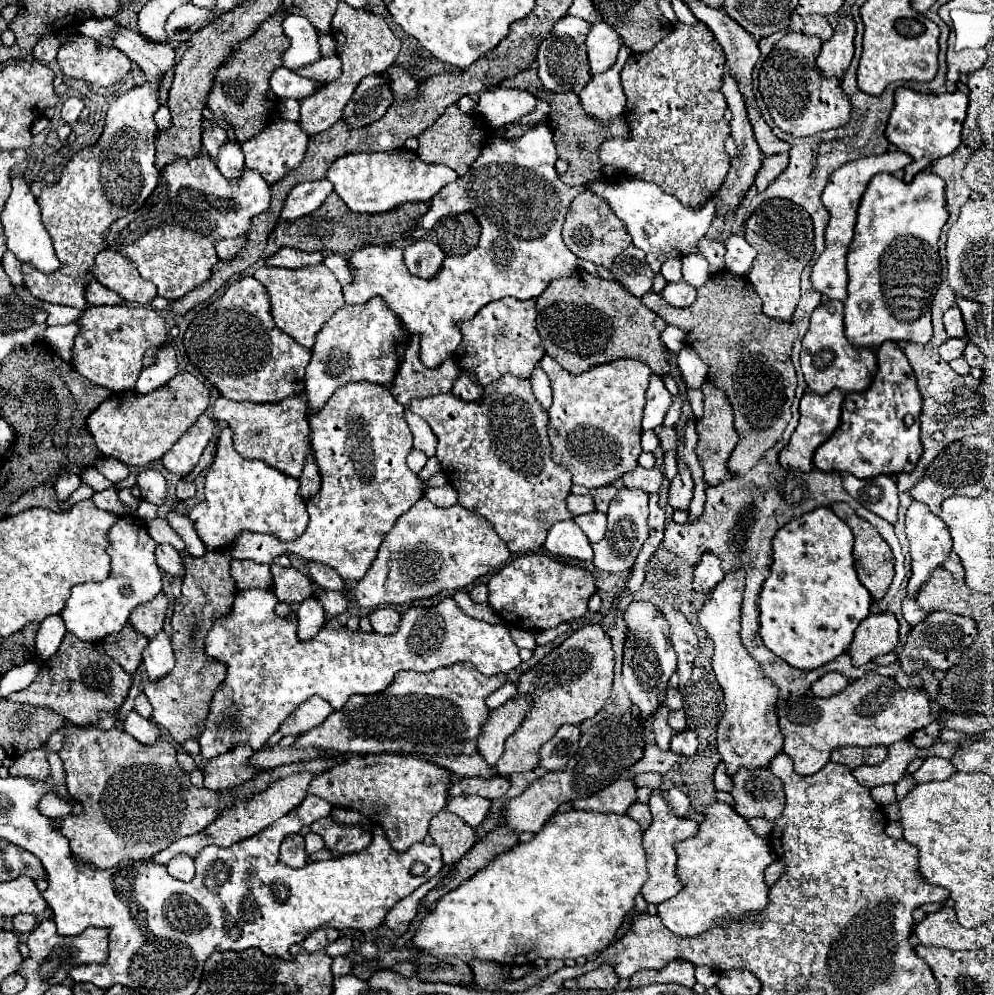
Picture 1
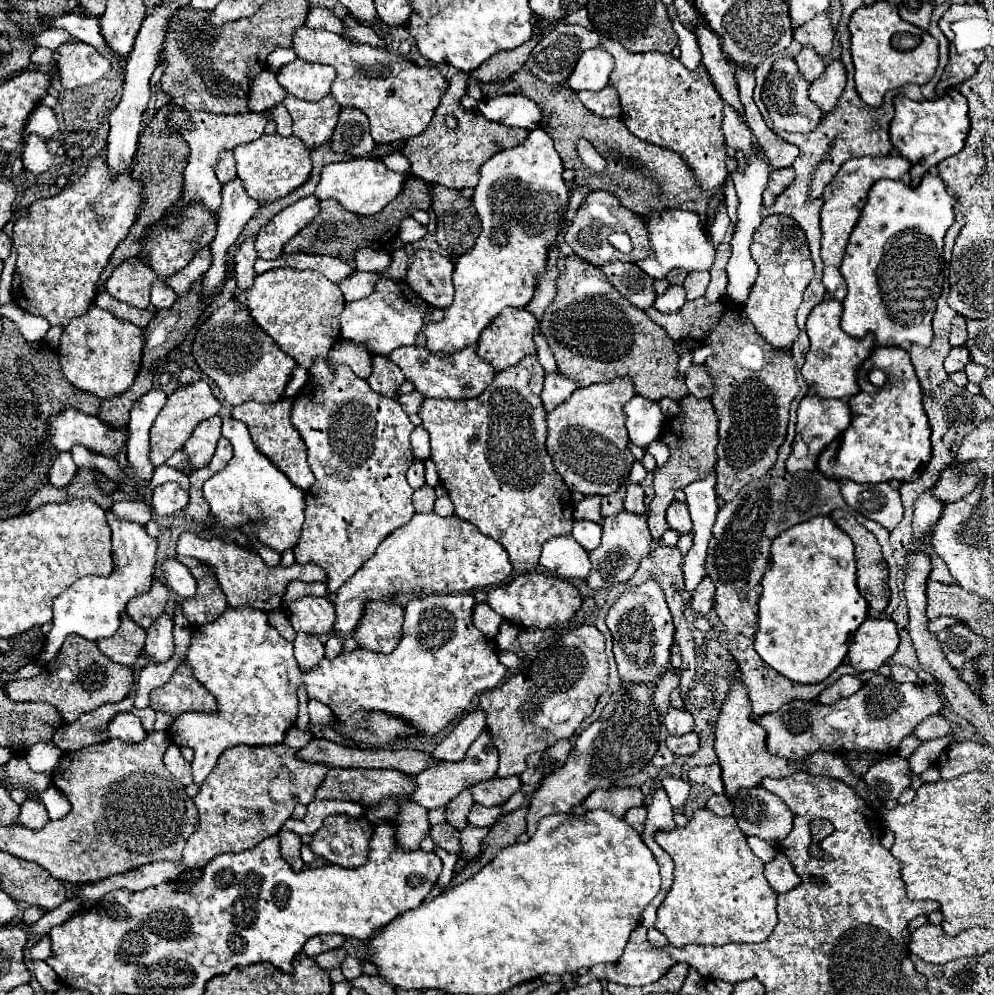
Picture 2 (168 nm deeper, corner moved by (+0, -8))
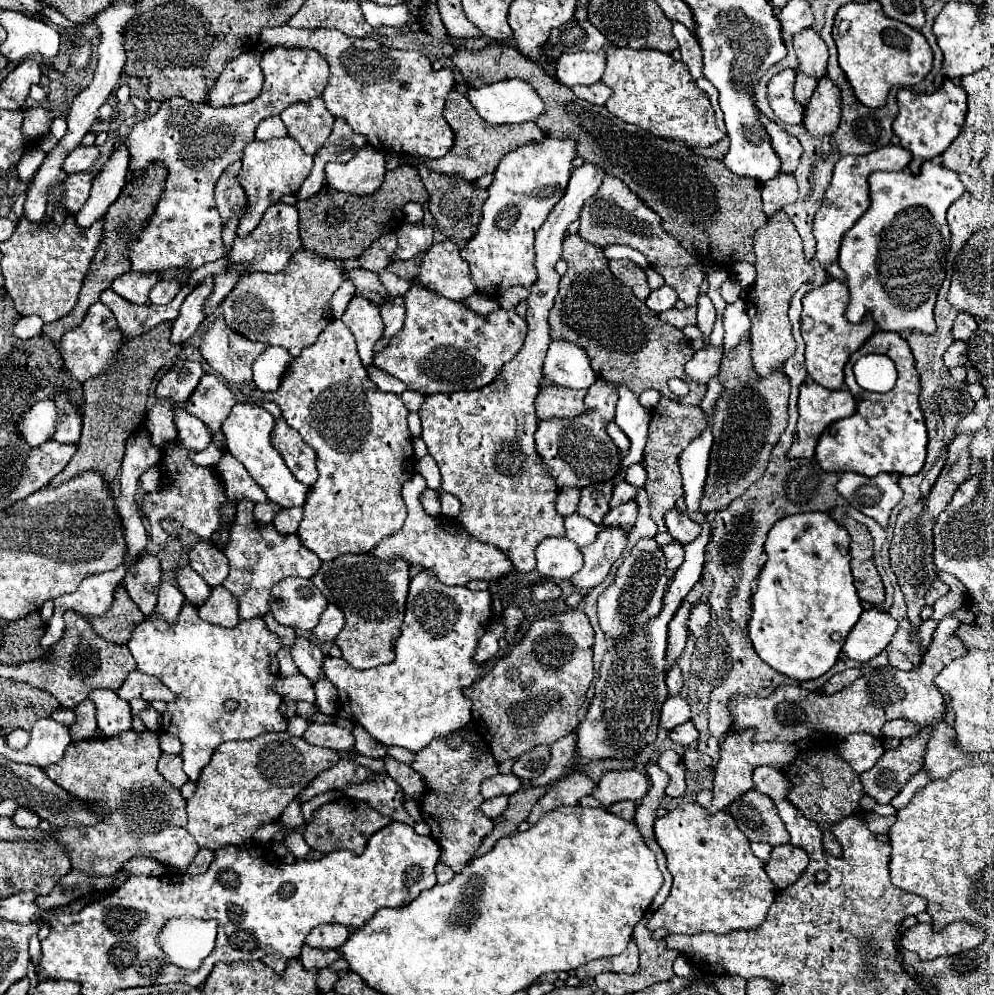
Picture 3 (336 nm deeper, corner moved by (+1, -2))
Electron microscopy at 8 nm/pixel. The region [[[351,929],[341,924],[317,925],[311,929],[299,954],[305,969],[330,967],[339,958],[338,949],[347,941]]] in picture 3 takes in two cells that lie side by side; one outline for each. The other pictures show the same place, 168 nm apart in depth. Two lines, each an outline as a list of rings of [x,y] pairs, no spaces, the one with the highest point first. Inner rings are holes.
[[[341,924],[317,925],[311,929],[306,944],[316,949],[338,950],[347,941],[351,929]]]
[[[303,944],[302,951],[298,957],[305,969],[323,969],[330,967],[339,958],[338,950],[316,949]]]

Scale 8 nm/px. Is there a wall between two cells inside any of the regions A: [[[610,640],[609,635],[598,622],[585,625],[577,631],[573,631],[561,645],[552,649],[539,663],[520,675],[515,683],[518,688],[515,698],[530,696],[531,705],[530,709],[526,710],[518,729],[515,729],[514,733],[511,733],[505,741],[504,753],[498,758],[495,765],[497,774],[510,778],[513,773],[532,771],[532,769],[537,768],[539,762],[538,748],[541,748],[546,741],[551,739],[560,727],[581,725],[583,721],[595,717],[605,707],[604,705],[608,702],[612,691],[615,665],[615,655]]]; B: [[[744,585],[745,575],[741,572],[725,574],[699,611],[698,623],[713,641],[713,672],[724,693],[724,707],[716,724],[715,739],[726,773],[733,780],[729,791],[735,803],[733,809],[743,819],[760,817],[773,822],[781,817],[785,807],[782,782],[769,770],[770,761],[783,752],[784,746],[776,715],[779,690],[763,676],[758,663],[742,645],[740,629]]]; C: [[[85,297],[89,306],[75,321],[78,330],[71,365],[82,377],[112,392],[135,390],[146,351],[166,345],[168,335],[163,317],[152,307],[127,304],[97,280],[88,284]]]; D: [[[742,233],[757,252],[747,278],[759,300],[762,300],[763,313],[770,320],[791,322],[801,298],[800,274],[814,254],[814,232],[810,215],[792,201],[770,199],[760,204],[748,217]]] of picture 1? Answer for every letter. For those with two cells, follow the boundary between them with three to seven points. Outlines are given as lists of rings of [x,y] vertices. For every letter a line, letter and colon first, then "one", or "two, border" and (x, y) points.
A: one
B: two, border (768, 766), (753, 769), (741, 767), (731, 778)
C: two, border (125, 303), (116, 305), (92, 304), (89, 306)
D: one

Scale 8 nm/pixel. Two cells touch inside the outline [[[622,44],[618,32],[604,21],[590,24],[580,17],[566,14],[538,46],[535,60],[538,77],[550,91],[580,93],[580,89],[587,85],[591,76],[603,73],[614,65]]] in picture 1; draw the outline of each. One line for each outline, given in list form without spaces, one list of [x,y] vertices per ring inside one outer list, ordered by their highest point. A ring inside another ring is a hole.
[[[564,15],[548,32],[548,36],[538,46],[536,65],[537,74],[546,89],[560,93],[573,91],[580,93],[580,89],[591,79],[588,67],[588,57],[585,47],[586,36],[591,24],[580,17]]]
[[[604,21],[591,24],[585,41],[590,75],[598,75],[610,69],[616,62],[622,44],[618,32]]]

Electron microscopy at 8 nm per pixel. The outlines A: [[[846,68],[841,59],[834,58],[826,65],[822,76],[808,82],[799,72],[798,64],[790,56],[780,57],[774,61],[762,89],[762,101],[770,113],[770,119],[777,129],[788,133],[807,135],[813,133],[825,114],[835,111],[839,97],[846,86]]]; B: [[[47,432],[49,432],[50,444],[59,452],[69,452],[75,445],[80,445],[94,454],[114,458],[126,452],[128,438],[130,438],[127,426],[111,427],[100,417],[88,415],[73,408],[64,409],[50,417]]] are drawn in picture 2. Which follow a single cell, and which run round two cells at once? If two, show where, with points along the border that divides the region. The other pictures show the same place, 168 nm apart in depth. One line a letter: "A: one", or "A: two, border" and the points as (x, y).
A: two, border (811, 82), (808, 87), (809, 98), (824, 114)
B: one

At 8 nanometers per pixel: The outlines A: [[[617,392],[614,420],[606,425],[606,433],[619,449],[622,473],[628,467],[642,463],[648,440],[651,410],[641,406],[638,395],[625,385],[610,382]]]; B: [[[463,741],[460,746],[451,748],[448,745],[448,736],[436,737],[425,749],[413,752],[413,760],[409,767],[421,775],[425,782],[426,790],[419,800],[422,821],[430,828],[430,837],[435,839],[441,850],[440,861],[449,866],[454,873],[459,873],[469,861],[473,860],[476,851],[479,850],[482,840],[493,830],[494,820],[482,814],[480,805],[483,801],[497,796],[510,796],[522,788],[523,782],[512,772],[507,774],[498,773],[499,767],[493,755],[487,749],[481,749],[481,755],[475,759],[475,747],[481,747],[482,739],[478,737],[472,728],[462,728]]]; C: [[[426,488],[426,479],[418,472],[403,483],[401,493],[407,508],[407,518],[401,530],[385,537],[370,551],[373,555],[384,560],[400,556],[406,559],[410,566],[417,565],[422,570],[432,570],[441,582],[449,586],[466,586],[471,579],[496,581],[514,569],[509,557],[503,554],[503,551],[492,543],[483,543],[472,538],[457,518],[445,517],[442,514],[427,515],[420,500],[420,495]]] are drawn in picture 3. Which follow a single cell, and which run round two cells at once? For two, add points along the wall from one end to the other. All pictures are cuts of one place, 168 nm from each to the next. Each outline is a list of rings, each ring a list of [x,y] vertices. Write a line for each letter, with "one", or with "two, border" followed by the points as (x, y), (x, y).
A: two, border (614, 420), (614, 423), (628, 438), (629, 442), (626, 455), (622, 457)
B: two, border (498, 773), (488, 776), (479, 785), (480, 794), (486, 799)
C: one

